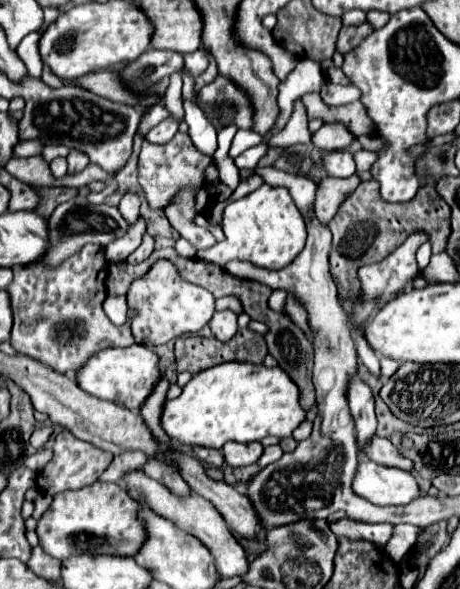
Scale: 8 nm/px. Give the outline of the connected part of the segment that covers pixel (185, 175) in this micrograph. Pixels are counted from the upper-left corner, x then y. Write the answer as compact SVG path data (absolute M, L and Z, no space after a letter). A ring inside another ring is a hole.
M177 133L165 145L153 145L149 141L143 141L143 149L139 155L139 183L147 195L149 205L153 209L163 209L163 203L167 203L171 195L175 195L175 187L179 187L179 183L195 183L195 187L203 187L203 173L209 163L211 157L197 151L187 133Z

